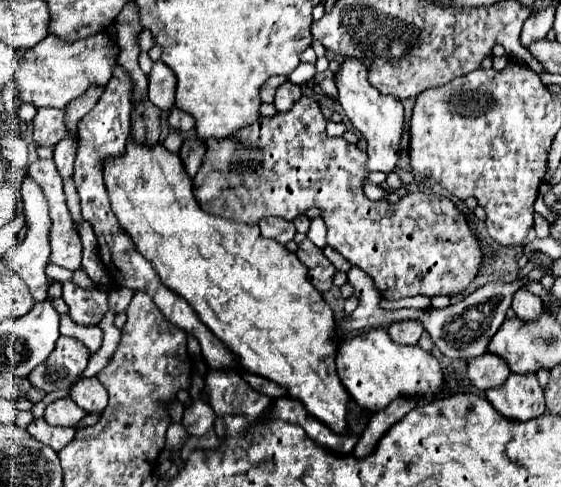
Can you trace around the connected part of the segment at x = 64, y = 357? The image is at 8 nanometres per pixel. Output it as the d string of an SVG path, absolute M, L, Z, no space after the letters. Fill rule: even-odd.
M59 337L49 359L29 373L29 381L33 387L43 389L45 393L67 389L81 377L89 357L91 351L79 339Z

